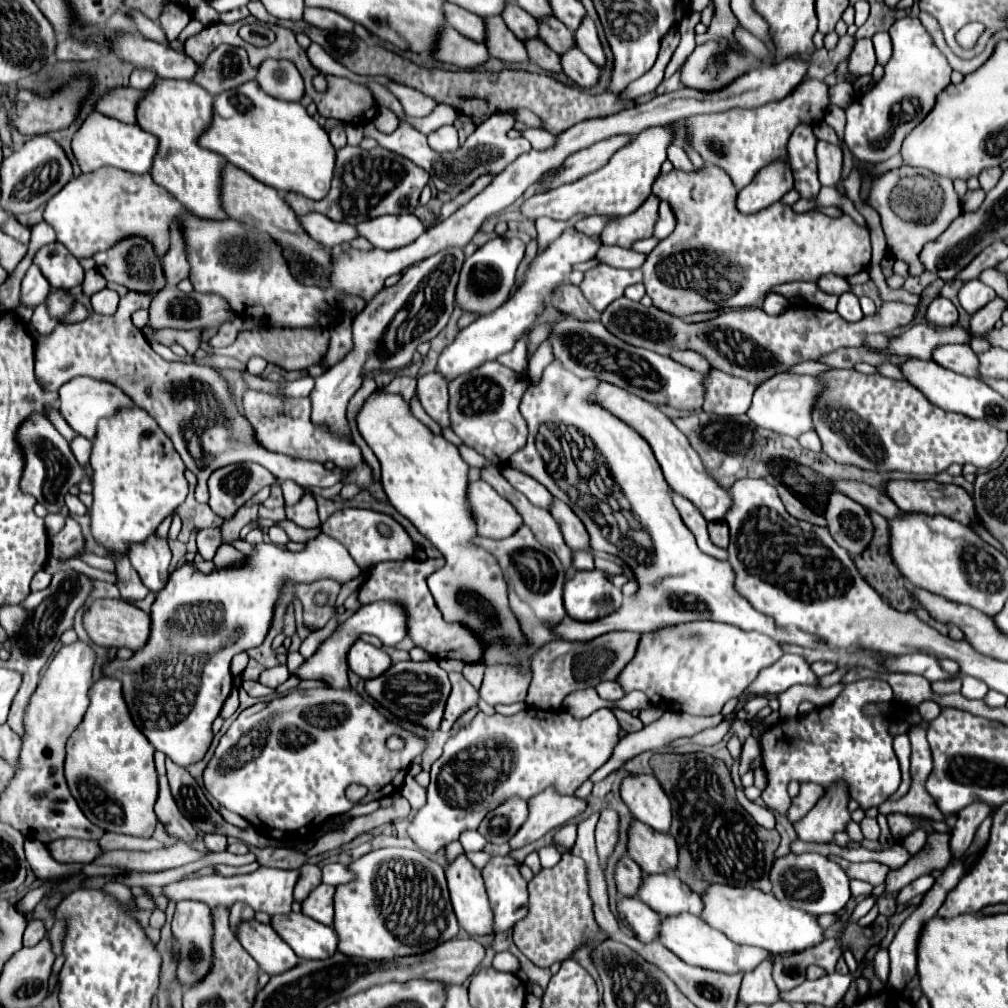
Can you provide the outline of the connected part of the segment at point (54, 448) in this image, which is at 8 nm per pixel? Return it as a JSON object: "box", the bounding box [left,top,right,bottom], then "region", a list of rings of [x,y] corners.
{"box":[16,415,92,513],"region":[[[30,415],[20,425],[16,439],[20,439],[20,447],[24,447],[24,475],[20,479],[20,489],[42,503],[48,513],[58,513],[64,507],[64,495],[68,489],[78,485],[82,479],[92,477],[90,465],[84,469],[76,461],[68,441],[62,435],[54,435],[54,425],[44,415]]]}

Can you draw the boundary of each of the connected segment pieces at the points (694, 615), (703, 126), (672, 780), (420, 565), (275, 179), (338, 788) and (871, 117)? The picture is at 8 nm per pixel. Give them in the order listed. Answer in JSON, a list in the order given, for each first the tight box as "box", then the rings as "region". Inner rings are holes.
[{"box":[508,361,826,649],"region":[[[552,361],[544,369],[542,383],[536,387],[530,385],[522,397],[520,413],[528,421],[530,435],[528,435],[526,447],[522,447],[518,453],[514,453],[508,461],[508,465],[512,465],[514,469],[520,469],[522,473],[526,473],[530,477],[534,477],[554,497],[558,497],[570,505],[572,511],[586,525],[592,549],[618,555],[620,553],[618,547],[612,545],[608,539],[604,539],[601,528],[588,515],[584,515],[584,509],[580,509],[556,485],[556,481],[546,471],[544,459],[536,447],[536,435],[538,435],[540,425],[544,425],[544,423],[566,423],[566,425],[574,425],[576,429],[580,429],[586,437],[592,439],[594,446],[603,455],[610,476],[620,485],[620,489],[624,491],[626,499],[632,505],[634,515],[638,517],[638,521],[646,529],[646,533],[650,535],[652,545],[654,545],[654,567],[652,567],[652,571],[634,571],[634,575],[640,583],[640,591],[634,595],[634,599],[630,603],[624,603],[616,613],[602,617],[602,619],[596,619],[596,621],[576,621],[576,619],[566,615],[564,623],[560,623],[560,627],[556,627],[556,631],[560,631],[560,639],[564,639],[564,641],[588,641],[588,639],[596,639],[596,637],[610,633],[610,631],[642,633],[642,631],[656,631],[664,625],[712,619],[712,621],[736,625],[744,631],[760,631],[760,633],[772,635],[780,643],[794,643],[794,645],[812,647],[812,649],[820,649],[820,647],[826,649],[822,639],[816,635],[798,631],[796,627],[788,627],[788,629],[776,627],[776,623],[772,619],[768,619],[766,615],[756,611],[748,603],[748,599],[744,599],[740,593],[736,593],[734,571],[732,571],[730,563],[718,561],[718,559],[702,553],[694,541],[694,535],[684,525],[680,513],[676,511],[676,507],[672,503],[672,491],[670,491],[670,487],[668,487],[668,483],[660,471],[658,461],[654,459],[650,445],[632,427],[622,423],[612,413],[604,411],[598,405],[584,401],[584,397],[590,395],[596,385],[598,385],[596,379],[578,379],[576,375],[572,375],[564,367],[560,367],[560,363]]]},{"box":[676,79,828,189],"region":[[[808,79],[800,83],[786,99],[766,103],[754,109],[730,109],[724,113],[694,115],[684,121],[676,121],[676,139],[690,135],[692,147],[702,155],[704,163],[722,167],[732,177],[738,189],[744,189],[764,165],[774,159],[784,159],[786,143],[798,123],[816,125],[824,119],[828,109],[828,87],[824,81]]]},{"box":[650,753,780,893],"region":[[[654,753],[650,757],[650,767],[654,771],[654,777],[660,781],[660,787],[664,787],[664,793],[672,799],[672,835],[680,851],[676,877],[696,893],[702,893],[712,883],[732,887],[754,885],[756,889],[768,893],[770,891],[768,871],[774,861],[774,851],[780,845],[780,835],[776,829],[768,831],[760,827],[750,817],[750,813],[746,813],[746,809],[736,801],[734,781],[726,763],[708,753],[686,753],[686,755]]]},{"box":[358,557,480,663],"region":[[[444,557],[438,559],[408,559],[408,561],[382,561],[374,565],[368,571],[366,581],[358,589],[358,601],[362,605],[374,603],[374,601],[400,601],[402,607],[406,607],[408,615],[408,637],[416,647],[422,647],[428,651],[434,659],[458,659],[464,663],[476,663],[480,659],[480,643],[476,643],[476,635],[472,631],[464,631],[458,623],[446,623],[434,603],[432,593],[428,591],[426,579],[434,571],[438,571],[444,565]]]},{"box":[200,81,336,199],"region":[[[248,81],[216,95],[212,111],[208,131],[200,135],[204,149],[216,151],[228,163],[278,191],[294,191],[310,199],[326,197],[334,173],[336,149],[328,141],[328,133],[300,103],[274,99],[256,81]]]},{"box":[204,687,424,841],"region":[[[334,687],[294,689],[268,703],[256,703],[238,715],[228,733],[222,735],[216,755],[204,771],[204,785],[220,805],[244,817],[264,837],[274,841],[302,841],[312,839],[330,817],[346,813],[356,805],[344,795],[348,785],[358,783],[368,787],[368,795],[360,803],[370,803],[396,793],[404,783],[408,765],[416,755],[424,753],[424,749],[424,737],[386,719],[364,701],[354,687],[346,687],[344,691]],[[392,733],[406,739],[402,751],[390,751],[386,747],[386,739]]]},{"box":[844,17,952,165],"region":[[[902,17],[890,27],[894,55],[884,67],[884,77],[846,109],[844,141],[850,153],[866,165],[888,161],[900,151],[904,137],[928,115],[936,95],[950,83],[952,69],[918,17]]]}]

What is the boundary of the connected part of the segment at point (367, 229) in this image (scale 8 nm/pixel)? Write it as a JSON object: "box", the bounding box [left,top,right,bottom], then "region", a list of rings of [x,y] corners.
{"box":[356,215,424,249],"region":[[[382,215],[356,225],[356,231],[378,249],[400,249],[424,233],[416,215]]]}

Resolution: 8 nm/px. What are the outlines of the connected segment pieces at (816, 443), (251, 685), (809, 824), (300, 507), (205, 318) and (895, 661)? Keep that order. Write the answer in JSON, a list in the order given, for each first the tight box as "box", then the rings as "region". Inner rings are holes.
[{"box":[798,431,822,451],"region":[[[808,431],[808,433],[800,435],[798,443],[800,443],[802,447],[806,447],[806,449],[812,449],[812,451],[822,451],[822,447],[820,447],[820,439],[818,439],[818,435],[816,435],[814,431]]]},{"box":[242,681,272,697],"region":[[[244,681],[244,683],[242,683],[242,689],[244,689],[250,697],[266,697],[266,695],[272,695],[272,689],[260,685],[258,681]]]},{"box":[794,783,850,843],"region":[[[836,783],[836,787],[826,787],[822,799],[814,805],[814,809],[794,825],[798,837],[802,841],[818,841],[830,843],[836,831],[844,831],[850,821],[848,811],[848,787],[844,783]]]},{"box":[286,489,320,527],"region":[[[304,489],[304,495],[298,503],[286,505],[286,517],[300,527],[320,527],[314,495],[308,489]]]},{"box":[150,287,234,329],"region":[[[164,287],[164,291],[158,291],[150,305],[150,327],[152,329],[196,329],[196,327],[220,327],[228,321],[228,317],[234,315],[228,307],[228,303],[214,295],[214,293],[182,293],[176,287]]]},{"box":[886,655,954,683],"region":[[[902,655],[902,657],[888,657],[886,667],[892,673],[914,673],[914,675],[922,675],[926,677],[930,683],[934,681],[944,681],[944,679],[952,679],[954,675],[942,671],[942,667],[938,665],[936,657],[930,655]]]}]

